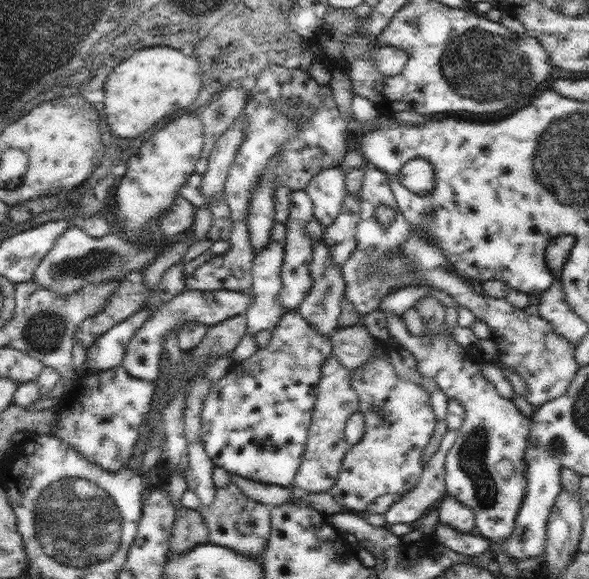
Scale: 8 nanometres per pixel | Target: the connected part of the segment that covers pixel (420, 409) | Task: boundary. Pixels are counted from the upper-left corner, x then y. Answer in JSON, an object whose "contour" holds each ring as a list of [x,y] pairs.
{"contour":[[[385,343],[378,345],[370,360],[352,370],[352,387],[359,398],[359,412],[362,412],[365,417],[365,432],[359,442],[349,447],[342,460],[342,470],[337,482],[328,491],[340,505],[344,506],[345,510],[357,514],[366,513],[367,506],[377,496],[387,493],[404,495],[419,482],[424,469],[423,450],[427,448],[438,421],[429,393],[425,392],[425,388],[420,384],[397,376],[396,368],[389,361],[386,348]]]}

